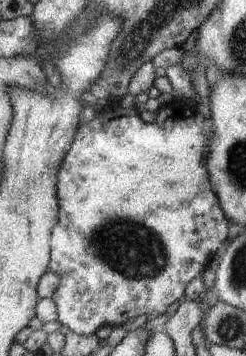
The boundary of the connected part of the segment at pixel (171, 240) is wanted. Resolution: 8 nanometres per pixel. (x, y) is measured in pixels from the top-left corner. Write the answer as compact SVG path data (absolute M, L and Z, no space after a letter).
M194 106L180 108L180 112L163 110L156 122L152 122L152 124L143 122L136 108L129 109L128 116L104 118L104 114L98 114L88 124L79 126L57 175L56 199L59 210L56 225L51 233L48 270L59 277L59 284L53 291L51 299L58 309L57 324L64 325L78 335L92 335L106 326L132 326L142 319L164 315L168 307L185 294L189 282L203 273L209 261L213 259L216 251L228 236L228 219L225 218L214 192L210 190L210 180L208 180L208 172L204 166L204 158L206 158L206 150L208 150L208 142L204 142L206 140L204 134L208 132L212 136L212 130L210 130L212 124L196 111Z

